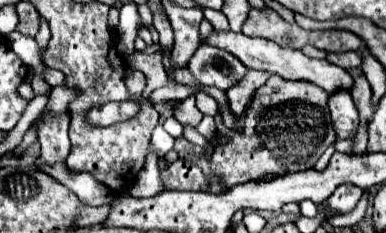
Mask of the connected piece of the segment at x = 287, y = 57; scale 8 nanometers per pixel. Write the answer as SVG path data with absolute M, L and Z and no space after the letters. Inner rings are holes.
M212 32L210 38L206 40L206 44L212 44L212 46L218 46L222 50L228 50L230 54L234 54L246 68L252 68L252 70L264 70L268 72L270 76L280 76L284 80L306 80L306 82L312 82L316 86L320 86L322 90L326 90L328 94L334 94L334 92L340 92L340 90L346 90L350 92L352 84L354 84L354 78L326 62L326 60L316 60L316 58L308 58L304 56L300 50L290 50L290 48L282 48L270 40L262 40L262 38L250 38L250 36L244 36L244 34L236 34L236 32Z

